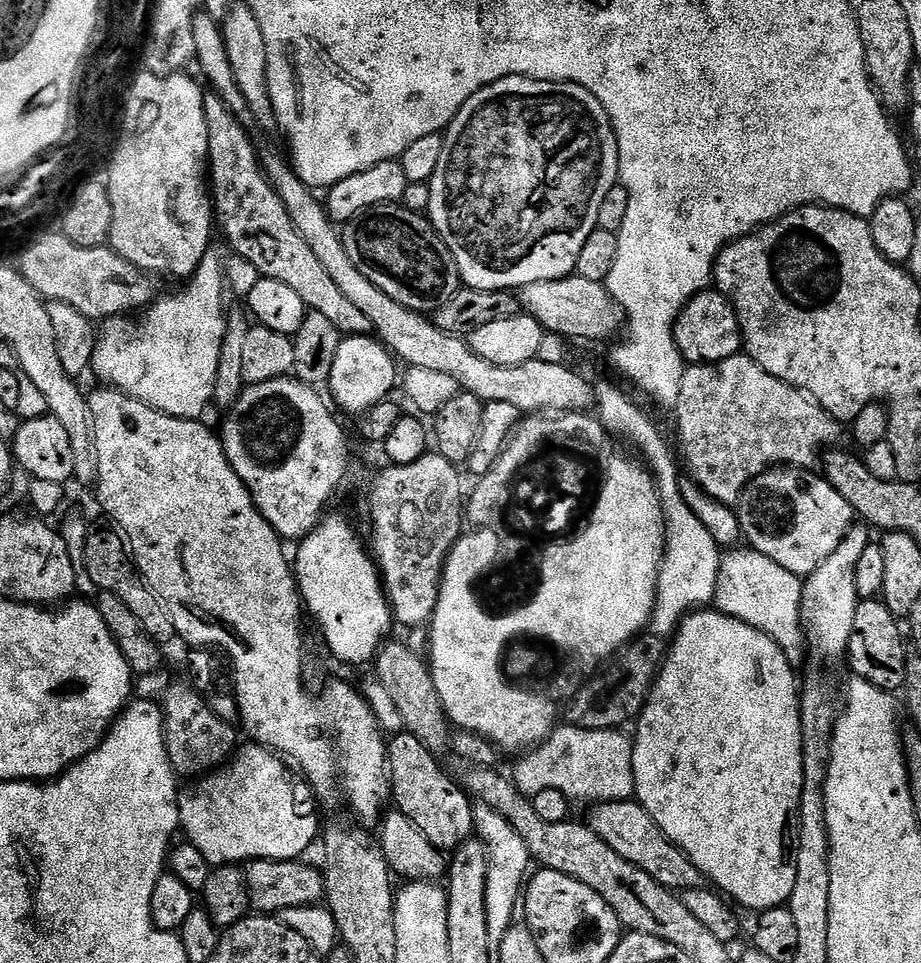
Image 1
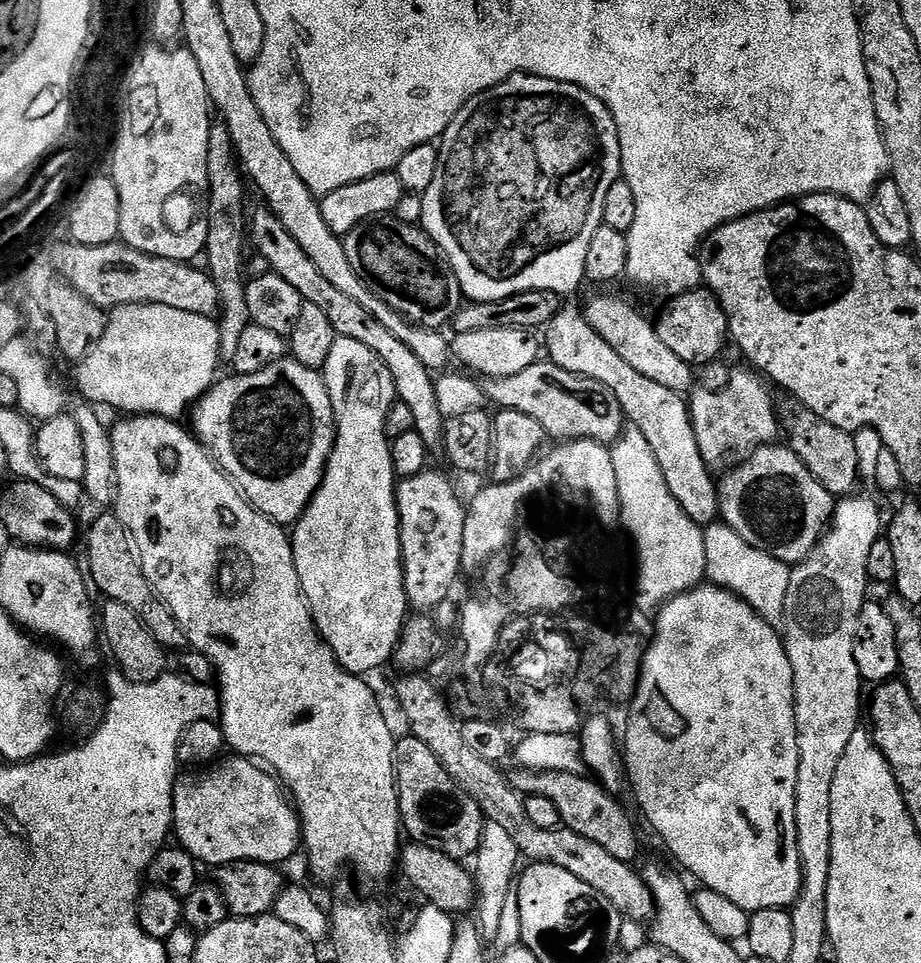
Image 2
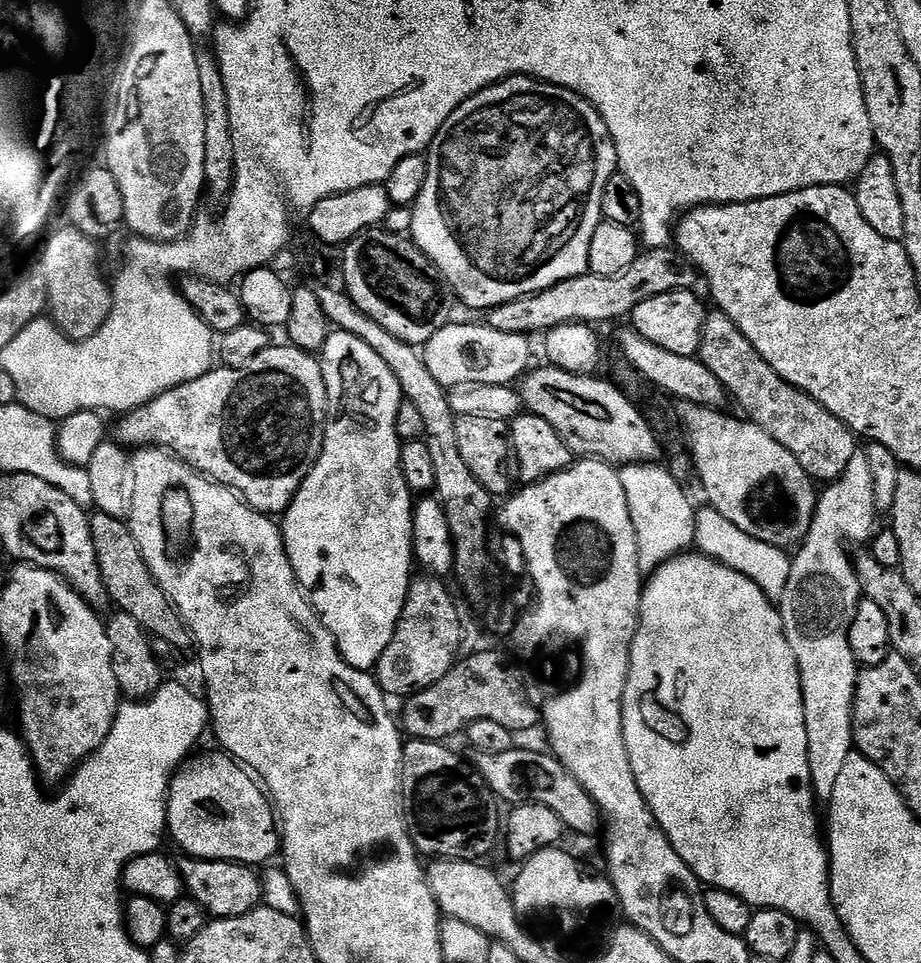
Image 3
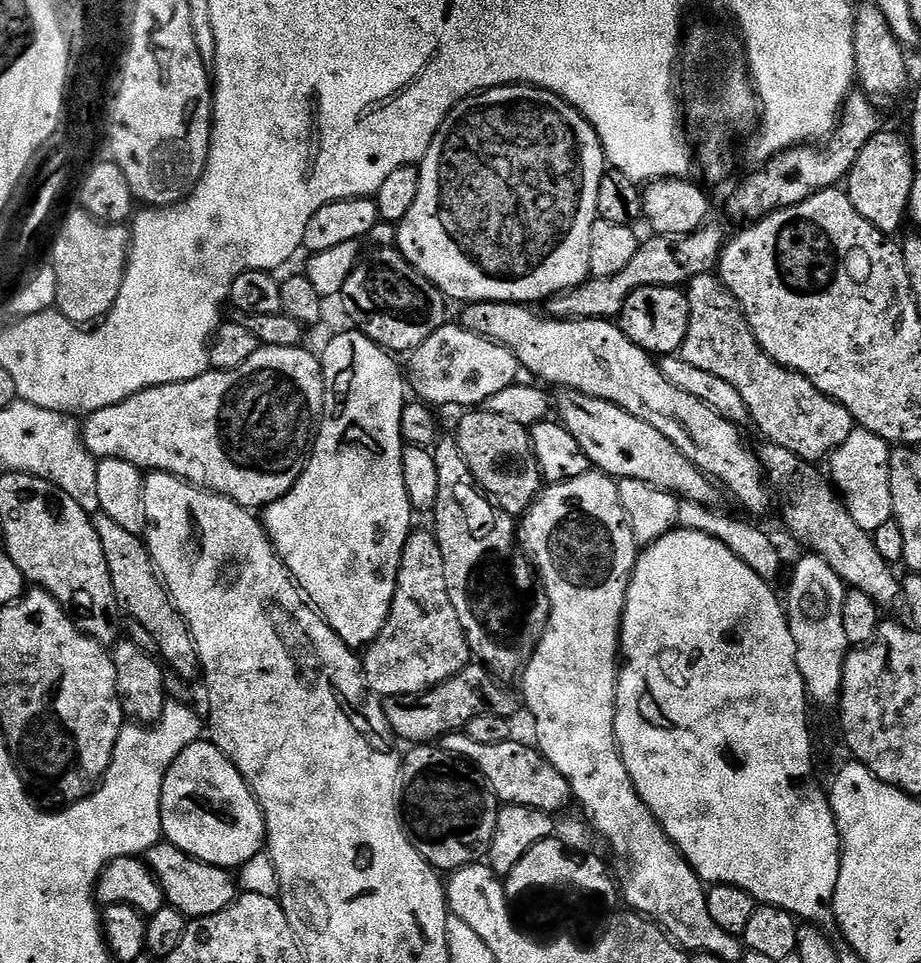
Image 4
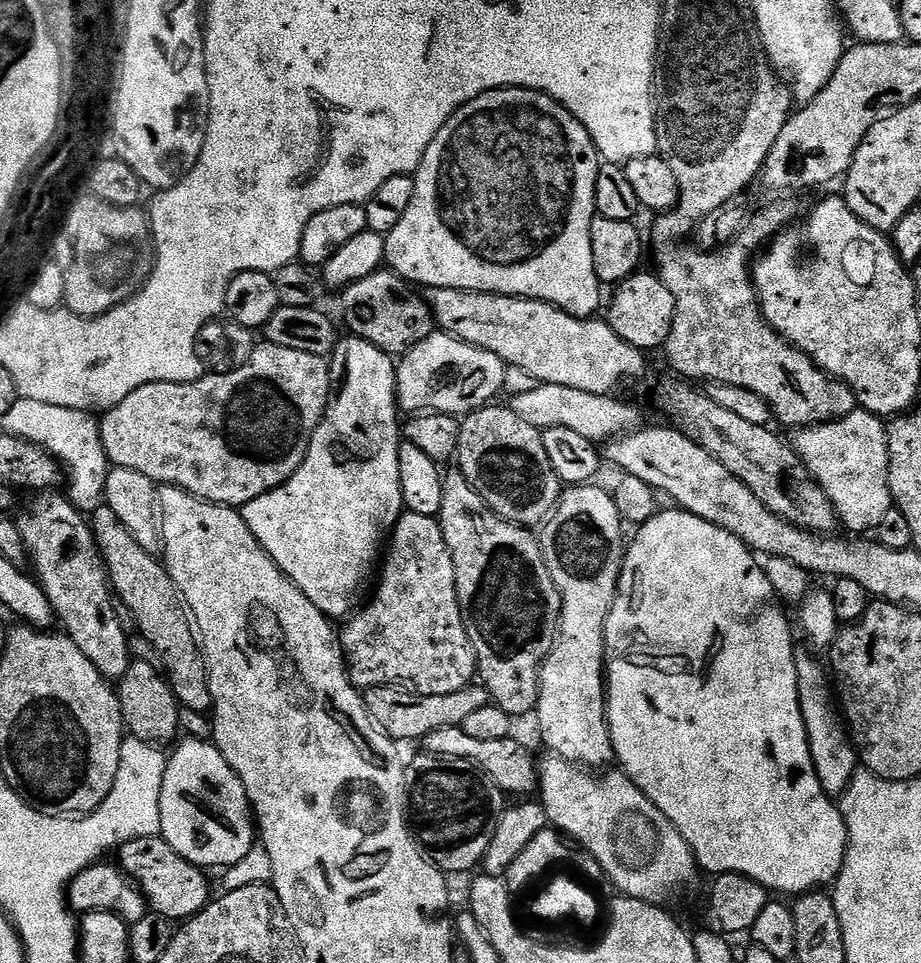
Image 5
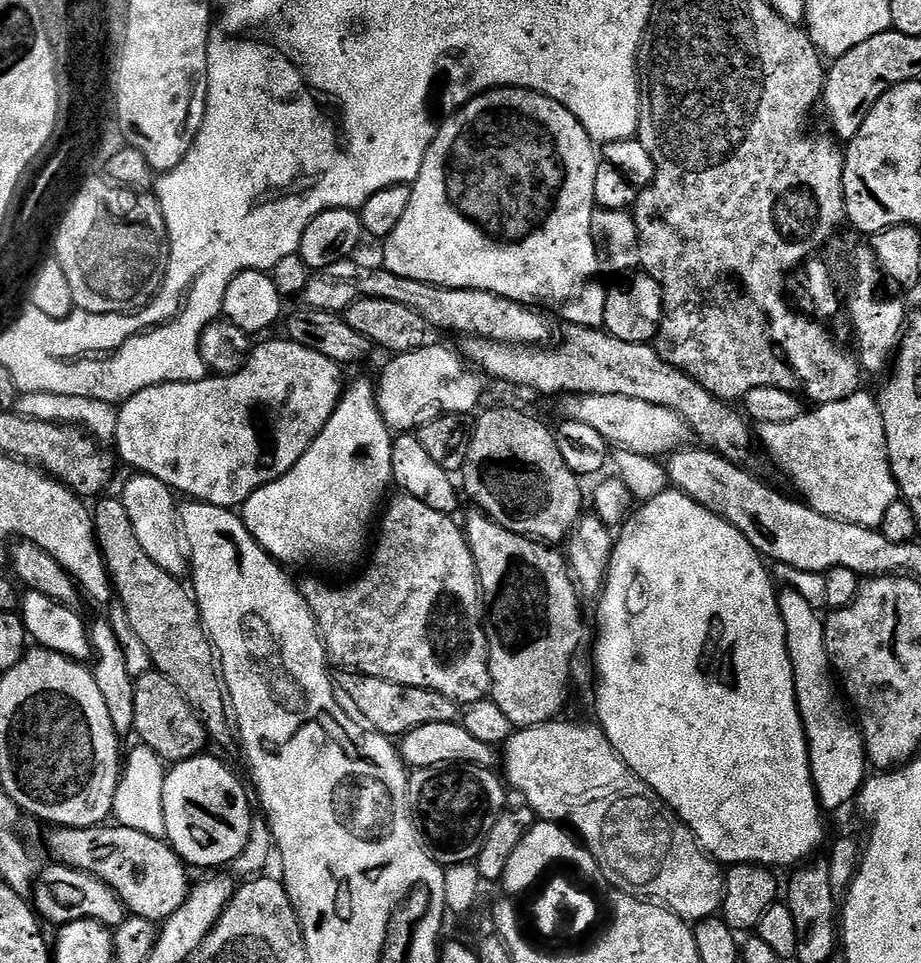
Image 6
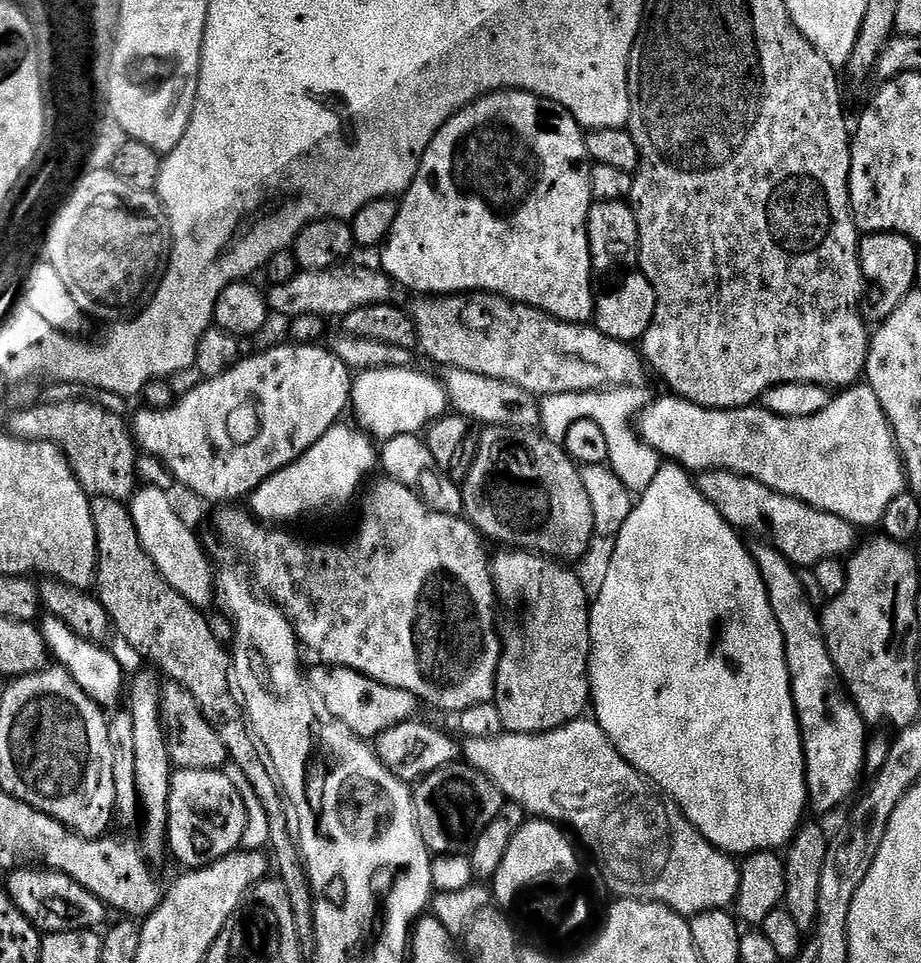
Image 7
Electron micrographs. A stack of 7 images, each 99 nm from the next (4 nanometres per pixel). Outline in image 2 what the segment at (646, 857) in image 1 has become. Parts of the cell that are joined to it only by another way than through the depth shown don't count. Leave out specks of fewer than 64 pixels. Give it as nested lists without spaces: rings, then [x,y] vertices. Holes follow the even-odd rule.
[[[528,768],[511,773],[510,781],[517,792],[524,796],[550,798],[554,806],[558,806],[563,827],[598,842],[614,858],[634,861],[636,851],[640,848],[636,841],[636,824],[631,814],[616,801],[617,797],[606,791],[603,784],[578,772],[532,772]]]

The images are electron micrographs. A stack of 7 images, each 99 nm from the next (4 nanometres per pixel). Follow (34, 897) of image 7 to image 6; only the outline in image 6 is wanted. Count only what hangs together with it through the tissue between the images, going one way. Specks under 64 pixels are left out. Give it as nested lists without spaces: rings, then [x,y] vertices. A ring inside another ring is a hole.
[[[53,863],[51,867],[45,872],[43,869],[34,884],[34,908],[45,921],[48,919],[53,926],[59,926],[79,920],[96,920],[113,930],[122,923],[126,909],[106,882],[76,868],[65,868],[63,864]]]

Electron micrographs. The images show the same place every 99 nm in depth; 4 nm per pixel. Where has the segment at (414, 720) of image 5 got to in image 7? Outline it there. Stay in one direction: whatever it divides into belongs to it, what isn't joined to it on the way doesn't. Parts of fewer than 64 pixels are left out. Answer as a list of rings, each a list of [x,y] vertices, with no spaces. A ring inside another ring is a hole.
[[[319,667],[307,673],[308,683],[330,710],[330,714],[334,714],[334,718],[342,721],[355,736],[361,736],[363,740],[375,741],[376,737],[390,730],[390,726],[398,726],[413,719],[419,713],[416,711],[422,708],[421,701],[417,700],[414,694],[410,694],[410,690],[398,690],[398,686],[374,682],[374,678],[358,670]]]

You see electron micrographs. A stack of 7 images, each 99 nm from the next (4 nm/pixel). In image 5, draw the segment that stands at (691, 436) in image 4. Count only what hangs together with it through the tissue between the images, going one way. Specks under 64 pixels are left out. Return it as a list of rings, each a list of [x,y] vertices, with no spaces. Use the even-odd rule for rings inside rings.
[[[428,288],[426,299],[439,331],[451,332],[467,344],[498,354],[505,365],[521,368],[526,375],[533,376],[533,381],[542,384],[570,386],[574,390],[610,396],[623,380],[636,380],[648,368],[644,357],[647,355],[622,342],[600,318],[579,320],[541,300],[457,288]]]

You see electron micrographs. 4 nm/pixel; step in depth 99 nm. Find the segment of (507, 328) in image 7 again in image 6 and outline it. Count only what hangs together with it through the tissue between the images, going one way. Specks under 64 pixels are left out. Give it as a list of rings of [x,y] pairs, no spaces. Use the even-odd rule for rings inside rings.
[[[572,326],[567,331],[560,348],[503,344],[497,340],[473,336],[463,341],[462,356],[485,377],[493,376],[508,384],[521,384],[544,396],[556,396],[559,392],[573,396],[618,394],[626,398],[638,398],[638,402],[654,402],[654,406],[666,406],[674,410],[674,414],[681,416],[695,435],[696,432],[700,435],[699,443],[703,447],[719,456],[725,456],[734,464],[745,463],[752,440],[754,444],[754,428],[739,411],[736,413],[732,409],[735,407],[729,401],[719,400],[694,377],[670,366],[670,362],[661,358],[652,344],[622,342],[599,328]]]

